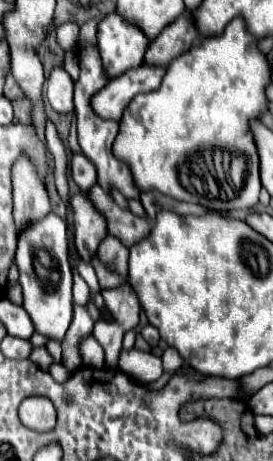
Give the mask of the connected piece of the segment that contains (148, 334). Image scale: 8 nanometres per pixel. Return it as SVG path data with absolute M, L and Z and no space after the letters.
M147 324L141 329L140 335L152 347L156 347L160 341L158 329L150 324Z

